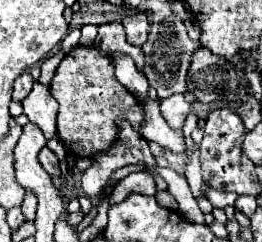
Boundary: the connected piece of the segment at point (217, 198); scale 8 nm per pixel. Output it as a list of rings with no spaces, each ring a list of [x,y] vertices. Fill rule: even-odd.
[[[209,187],[209,193],[207,193],[207,197],[209,197],[209,201],[211,201],[211,205],[215,205],[215,207],[225,207],[225,205],[231,205],[231,207],[235,207],[235,201],[237,201],[237,193],[223,193],[223,191],[215,191],[215,189],[211,189]]]

